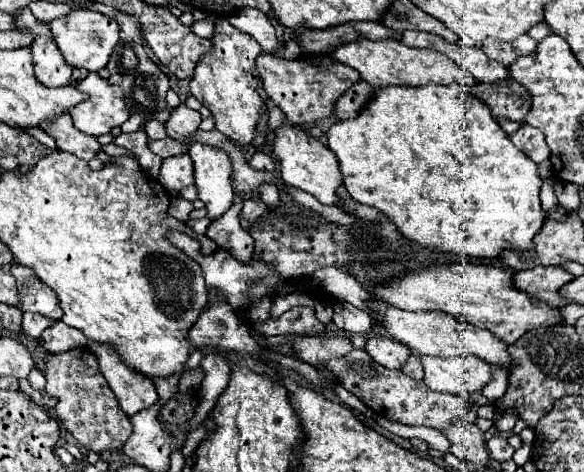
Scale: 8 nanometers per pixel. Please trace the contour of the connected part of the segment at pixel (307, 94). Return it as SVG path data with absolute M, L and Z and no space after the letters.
M260 53L256 61L256 71L262 79L262 87L266 95L280 107L280 111L286 115L288 123L296 127L304 127L306 123L314 123L318 119L324 119L332 113L334 103L340 95L344 95L354 83L360 81L360 73L352 67L346 67L344 63L338 63L326 55L302 55L300 59L286 61L270 53Z

